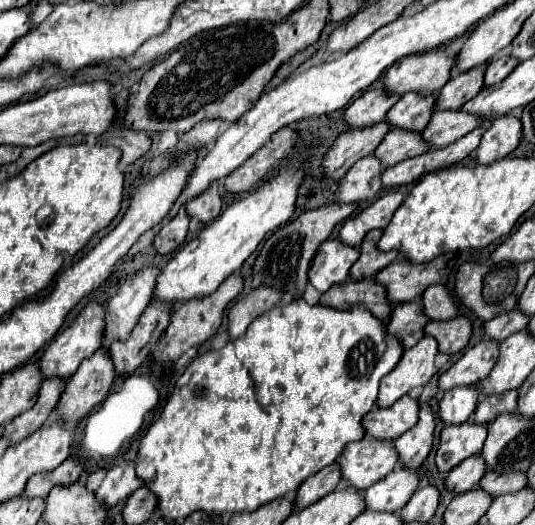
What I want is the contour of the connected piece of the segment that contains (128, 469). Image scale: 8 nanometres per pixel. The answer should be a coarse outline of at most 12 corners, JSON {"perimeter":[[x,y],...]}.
{"perimeter":[[119,463],[95,491],[101,505],[125,501],[139,487],[135,465]]}

